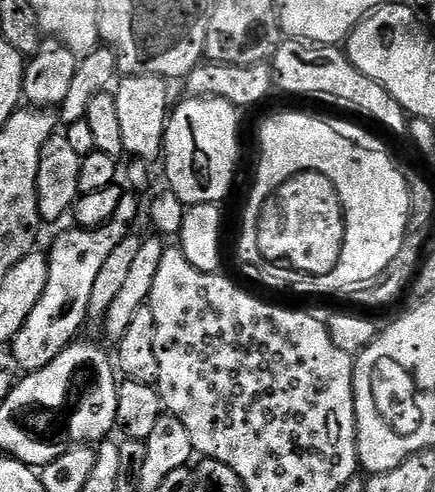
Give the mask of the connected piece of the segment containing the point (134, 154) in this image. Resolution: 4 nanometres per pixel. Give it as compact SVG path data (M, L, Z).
M122 76L118 92L113 93L116 114L120 118L120 142L127 157L154 162L166 147L166 121L172 111L171 85L161 76Z

